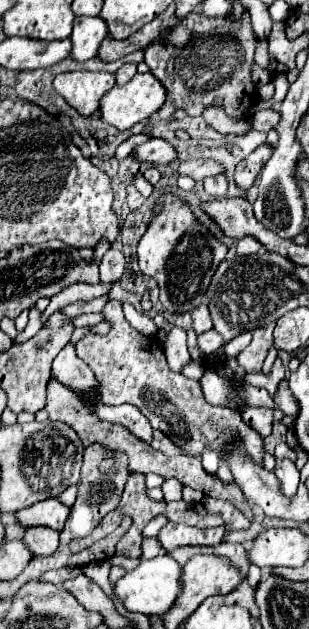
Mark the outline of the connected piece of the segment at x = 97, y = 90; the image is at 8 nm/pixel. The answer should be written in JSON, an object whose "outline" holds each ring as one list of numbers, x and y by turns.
{"outline":[[74,71,74,73,62,73,56,77,54,87,56,93,66,99,70,107,74,107,80,115,94,115,98,111,100,99,106,91,114,87,114,75,112,73,92,73,92,71]]}

